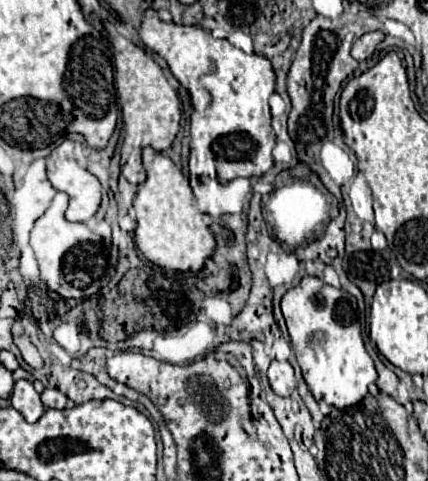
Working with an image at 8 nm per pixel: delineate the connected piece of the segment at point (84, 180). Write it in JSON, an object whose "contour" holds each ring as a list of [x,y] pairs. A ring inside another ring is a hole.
{"contour":[[[65,139],[47,157],[47,177],[57,191],[69,195],[67,221],[85,223],[95,215],[101,203],[101,183],[99,179],[83,169],[73,157],[73,141]]]}

